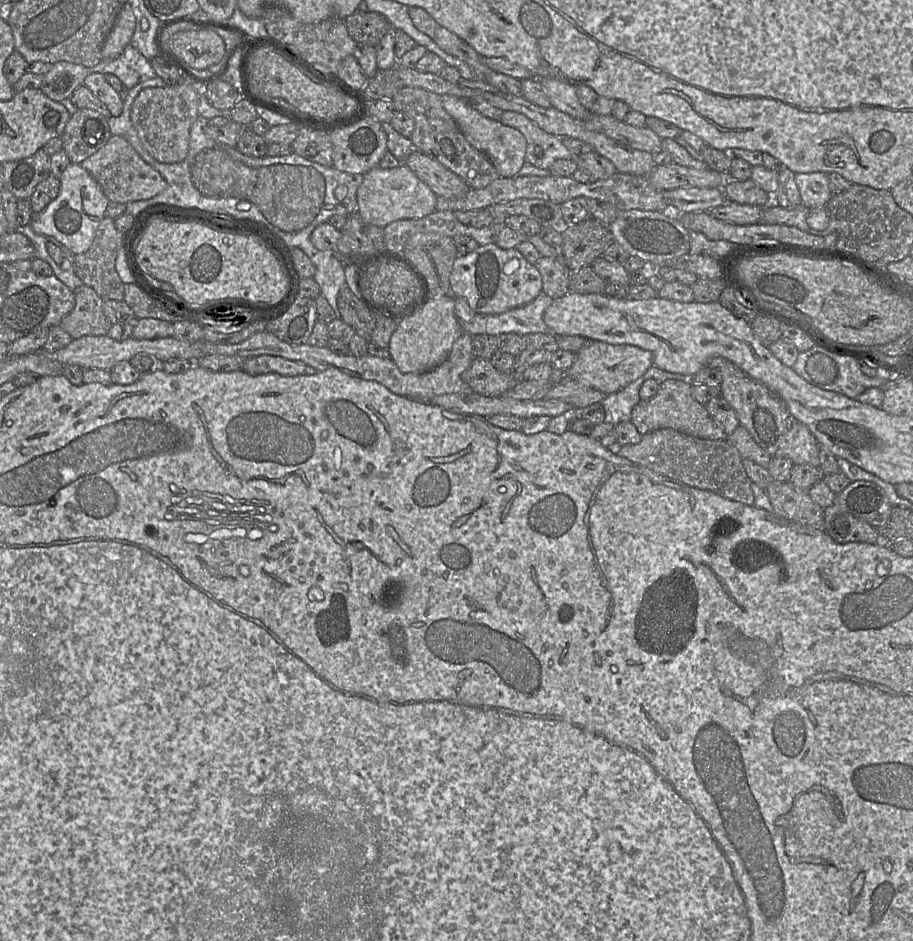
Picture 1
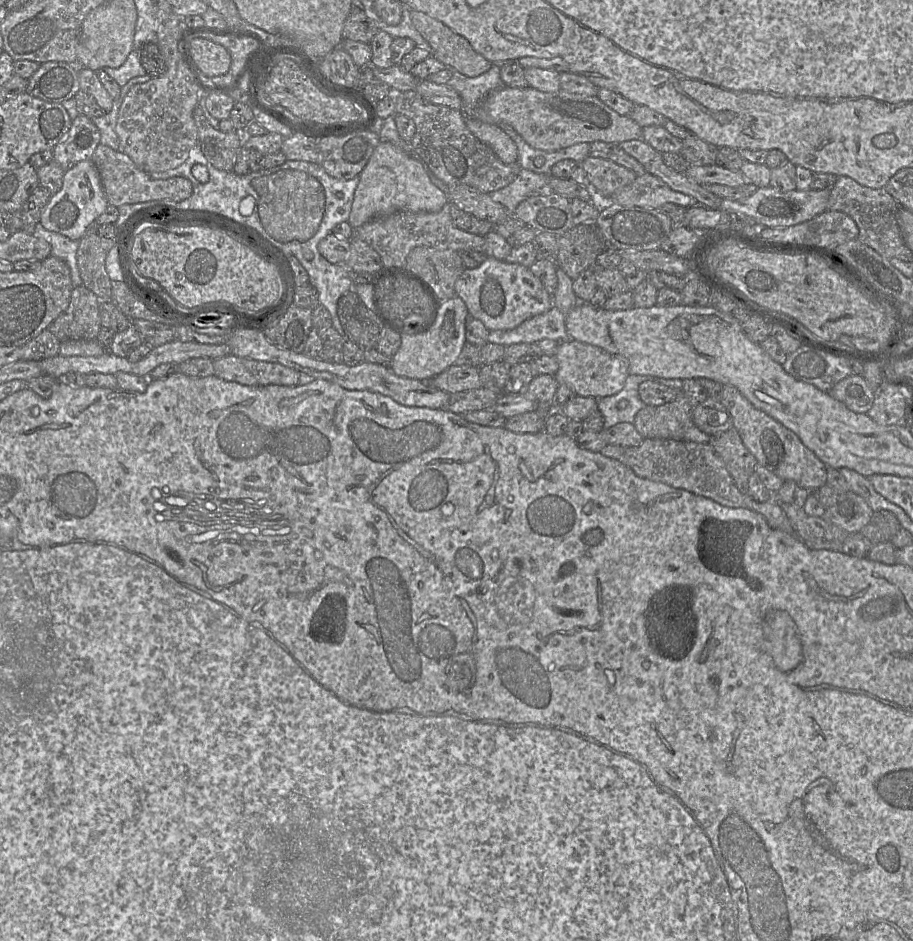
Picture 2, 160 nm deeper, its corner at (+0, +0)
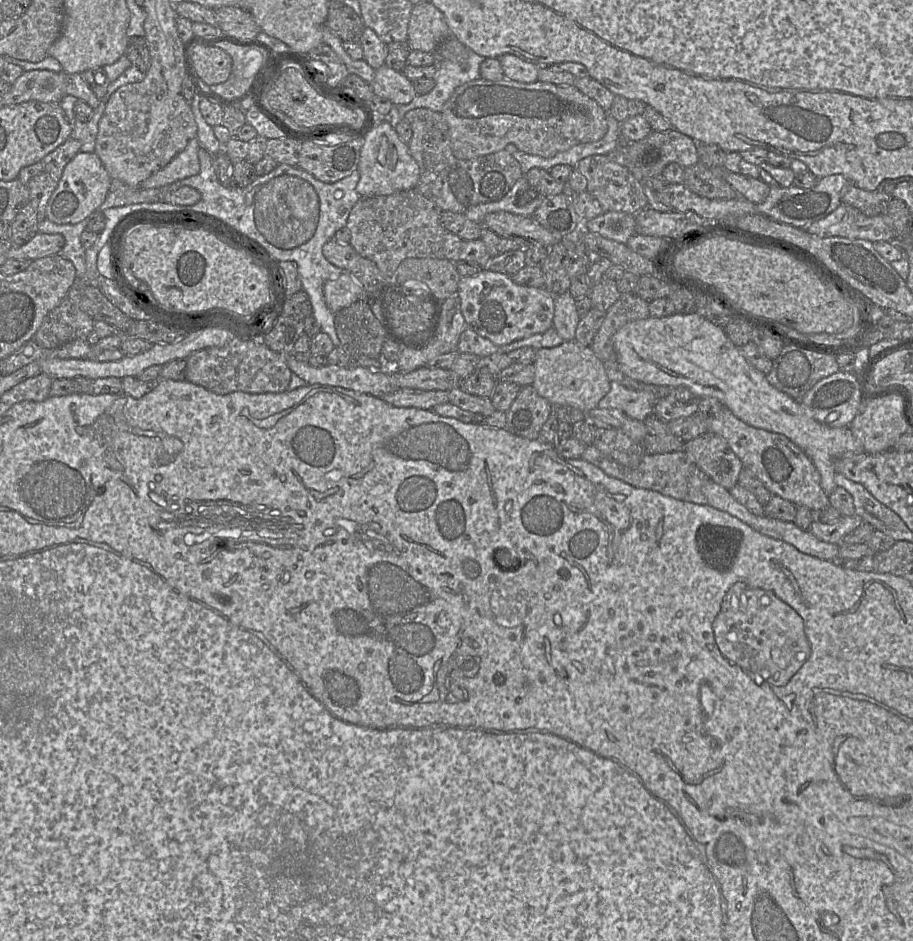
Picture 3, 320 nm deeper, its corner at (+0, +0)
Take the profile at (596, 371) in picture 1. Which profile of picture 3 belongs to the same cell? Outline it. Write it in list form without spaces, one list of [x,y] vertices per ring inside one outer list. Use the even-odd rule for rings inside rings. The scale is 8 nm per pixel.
[[[575,340],[564,341],[553,348],[536,350],[533,365],[535,375],[532,386],[554,407],[573,406],[587,413],[597,407],[599,401],[609,392],[611,387],[602,362],[590,347],[585,347]]]

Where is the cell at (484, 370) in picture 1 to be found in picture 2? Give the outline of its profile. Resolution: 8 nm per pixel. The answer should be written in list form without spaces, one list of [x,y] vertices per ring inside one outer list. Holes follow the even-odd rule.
[[[456,364],[451,365],[434,378],[422,381],[431,381],[431,385],[449,394],[482,387],[479,367]]]

